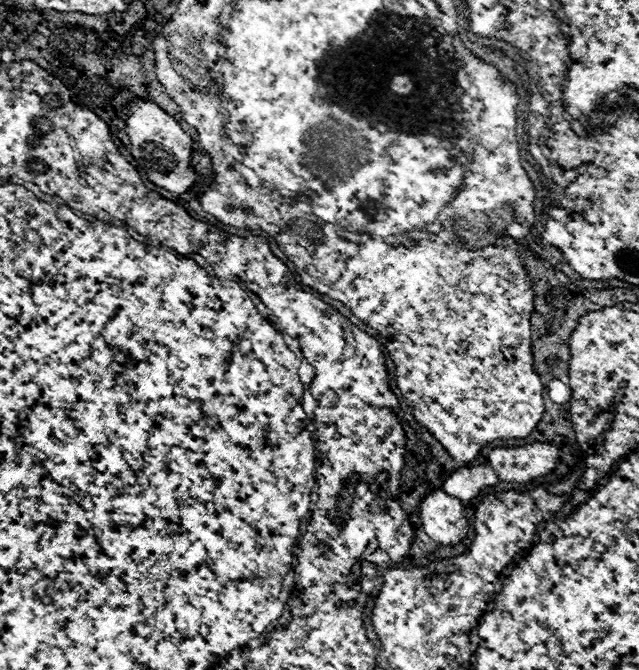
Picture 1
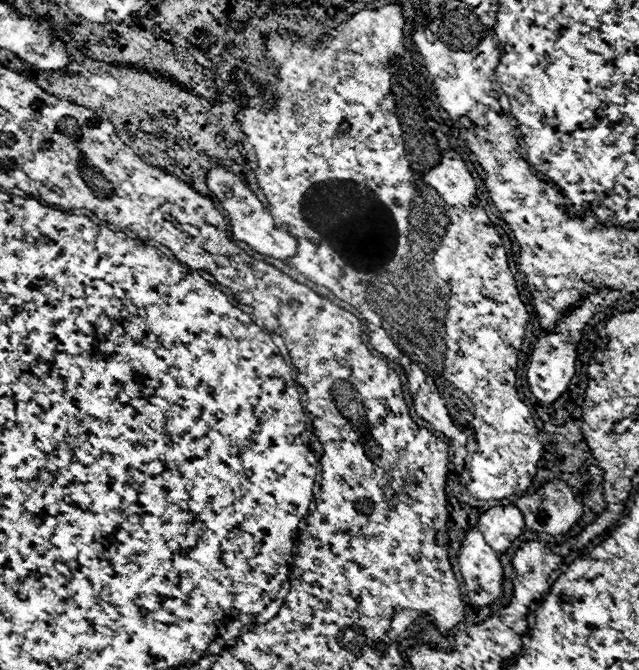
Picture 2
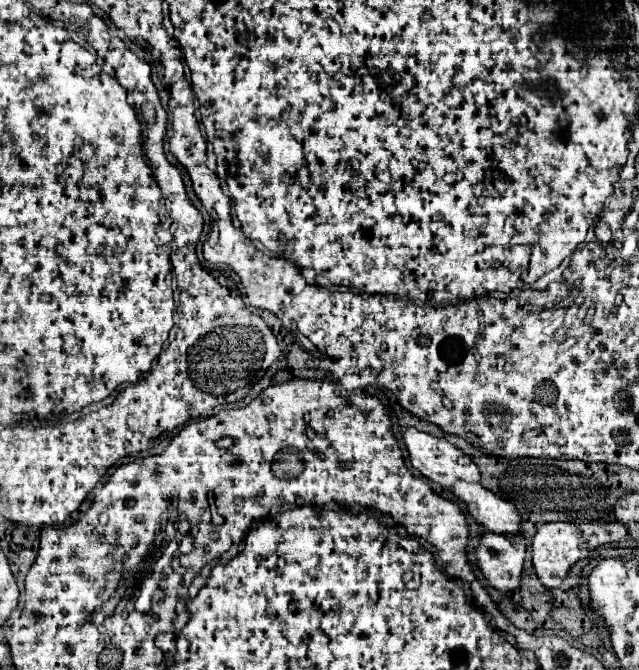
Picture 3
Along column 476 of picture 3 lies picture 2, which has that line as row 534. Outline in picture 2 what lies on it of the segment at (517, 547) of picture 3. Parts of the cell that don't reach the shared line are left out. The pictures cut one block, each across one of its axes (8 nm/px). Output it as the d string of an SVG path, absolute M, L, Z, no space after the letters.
M552 480L538 492L518 498L514 506L524 514L528 530L550 536L568 534L582 516L582 504L576 502L570 486L560 480Z

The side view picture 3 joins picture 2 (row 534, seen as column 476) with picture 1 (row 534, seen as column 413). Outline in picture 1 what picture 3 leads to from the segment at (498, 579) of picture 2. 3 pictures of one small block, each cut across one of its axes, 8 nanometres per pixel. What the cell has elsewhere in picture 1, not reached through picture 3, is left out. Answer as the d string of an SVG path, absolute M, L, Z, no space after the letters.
M432 490L422 502L420 502L420 522L422 522L422 528L424 532L438 544L456 544L460 542L466 532L468 532L468 518L464 516L462 512L462 502L450 494L446 494L444 490Z

